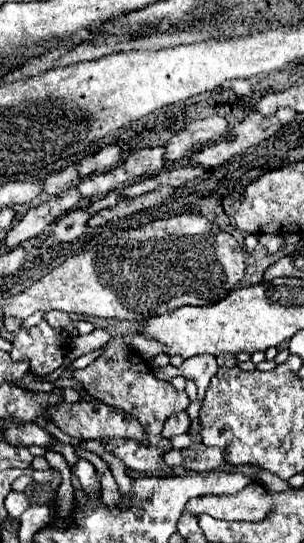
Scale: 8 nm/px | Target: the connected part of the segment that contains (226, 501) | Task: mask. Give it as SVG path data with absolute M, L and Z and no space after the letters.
M249 484L233 496L201 496L191 498L185 504L185 512L199 516L209 514L219 520L249 520L259 522L267 516L271 504L265 500L265 488L259 484Z

